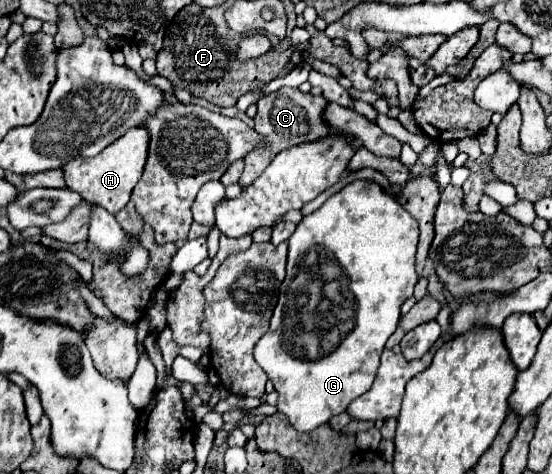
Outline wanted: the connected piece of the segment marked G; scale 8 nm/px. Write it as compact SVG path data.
M353 180L333 194L319 210L297 224L297 230L287 242L286 277L280 292L288 293L288 286L297 274L297 266L303 264L305 254L317 246L325 246L335 254L349 278L353 296L357 292L357 322L331 354L309 360L299 354L307 352L305 346L303 350L293 350L289 342L285 344L285 334L281 330L286 299L277 302L267 334L255 346L257 364L267 372L279 392L277 410L283 412L299 432L313 432L321 424L327 424L335 414L347 410L357 396L371 388L385 342L397 328L401 304L413 294L417 284L417 240L419 228L415 218L395 196L387 194L373 180Z

